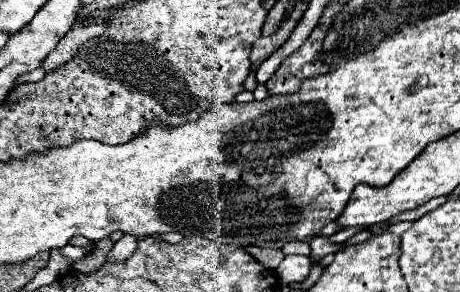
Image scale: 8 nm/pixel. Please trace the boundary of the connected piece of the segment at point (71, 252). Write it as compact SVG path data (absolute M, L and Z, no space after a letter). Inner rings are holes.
M64 245L64 249L58 249L64 257L68 257L68 259L72 259L72 261L76 261L76 259L82 259L88 251L90 251L90 247L74 247L74 245Z

